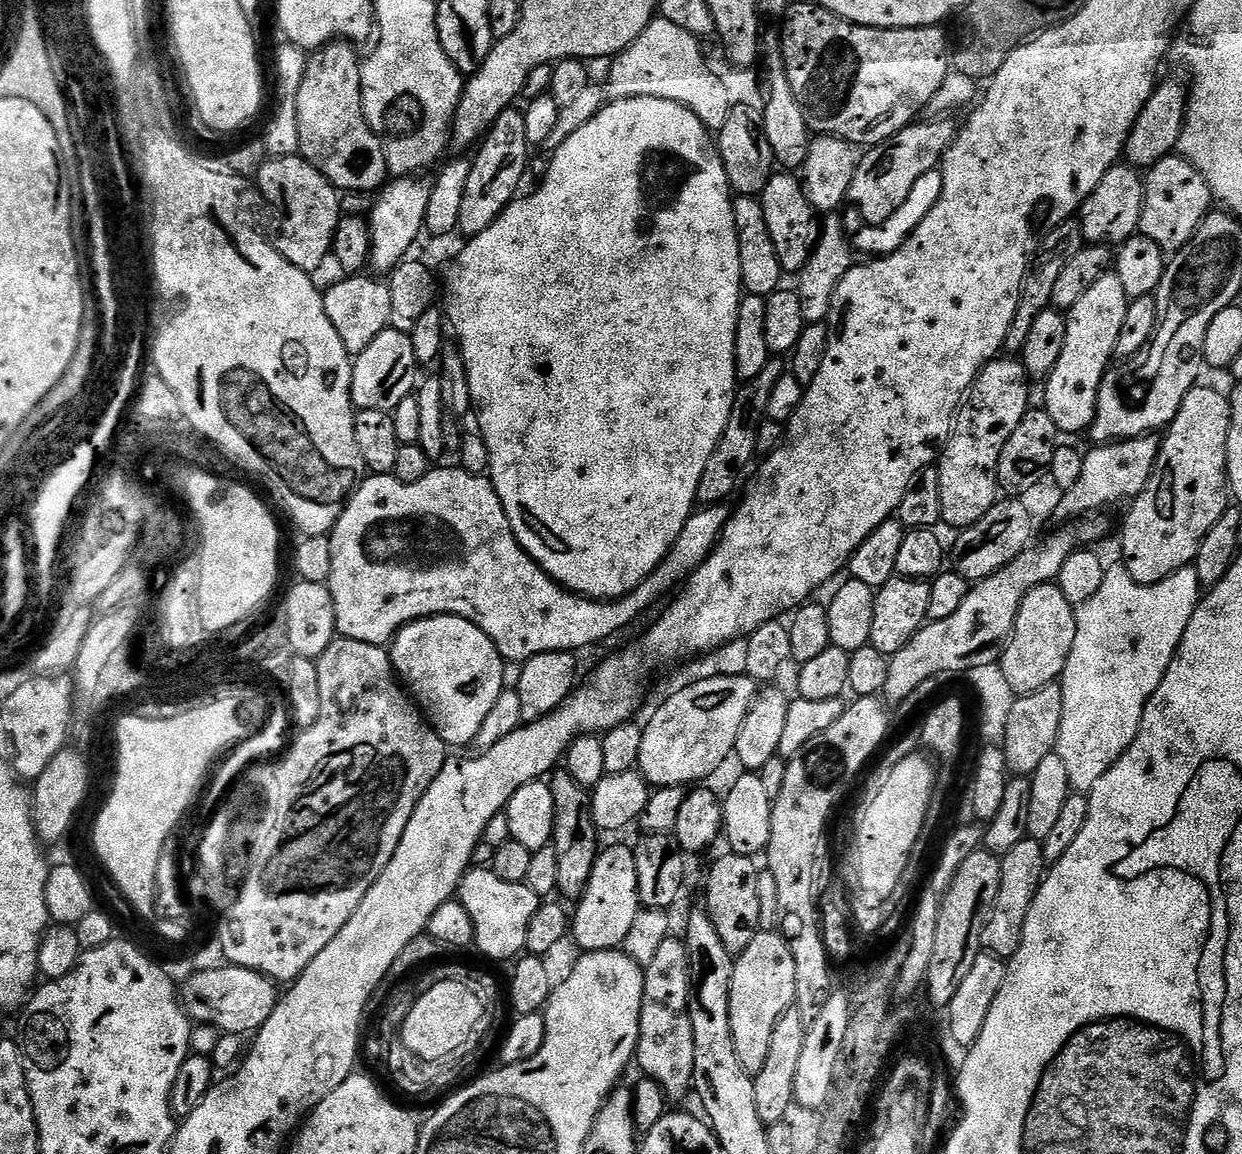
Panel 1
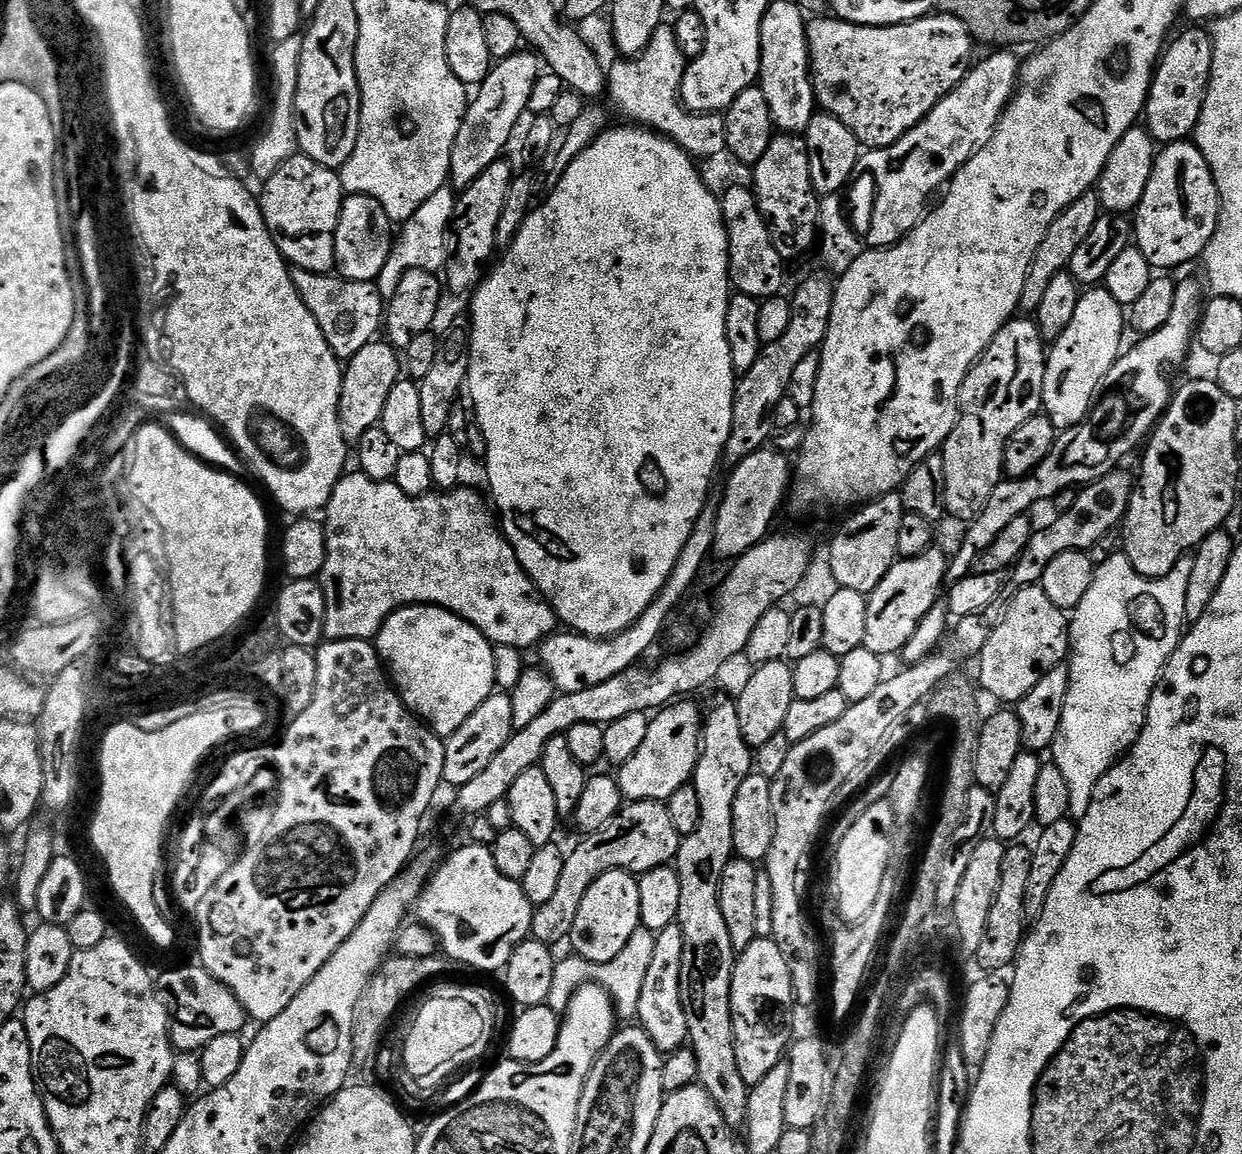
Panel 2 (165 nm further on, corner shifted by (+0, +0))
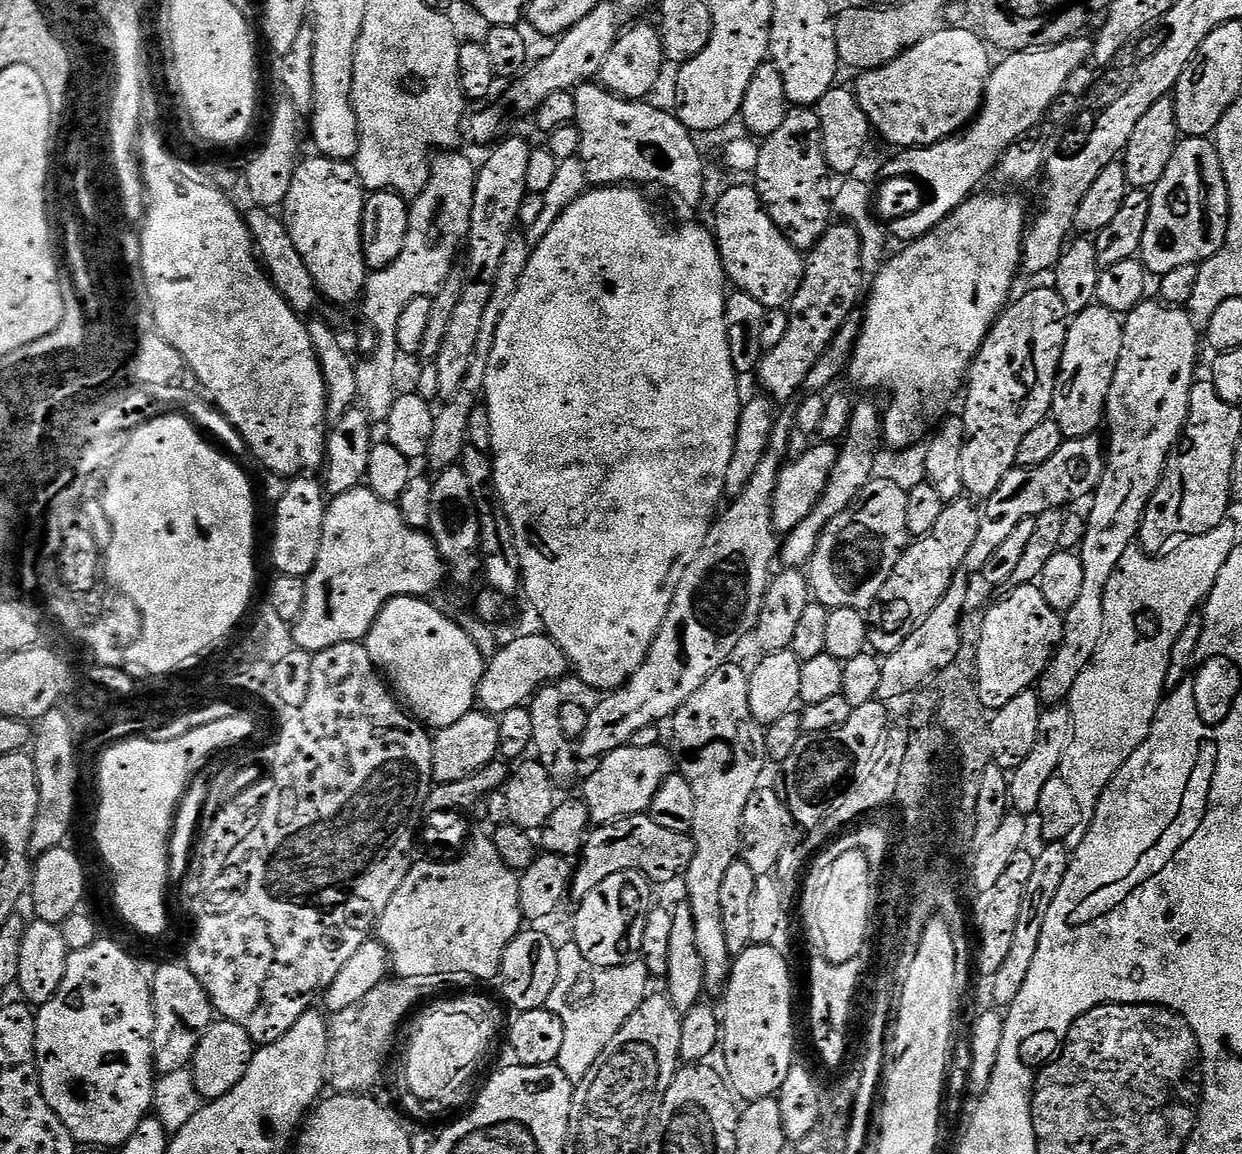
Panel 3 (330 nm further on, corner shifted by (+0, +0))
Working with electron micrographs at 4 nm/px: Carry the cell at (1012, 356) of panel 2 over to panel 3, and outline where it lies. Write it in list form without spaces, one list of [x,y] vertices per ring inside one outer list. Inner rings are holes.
[[[1048,286],[1048,288],[1030,289],[1021,300],[1013,299],[1008,307],[1000,313],[1000,317],[996,319],[995,324],[988,332],[988,337],[984,339],[980,352],[975,360],[972,361],[972,366],[968,370],[966,377],[968,397],[965,398],[964,409],[962,409],[964,425],[966,426],[966,440],[962,446],[962,482],[964,483],[965,493],[969,497],[977,498],[976,496],[980,496],[980,498],[987,498],[994,494],[994,490],[998,489],[1006,474],[1010,473],[1012,468],[1017,467],[1018,446],[1022,446],[1022,438],[1026,438],[1026,434],[1030,434],[1030,430],[1034,430],[1034,426],[1038,426],[1038,422],[1049,419],[1052,410],[1052,395],[1056,385],[1056,376],[1060,372],[1060,359],[1062,358],[1062,350],[1066,346],[1069,323],[1070,314],[1066,310],[1066,302],[1062,302],[1062,298],[1056,293],[1055,287]]]

